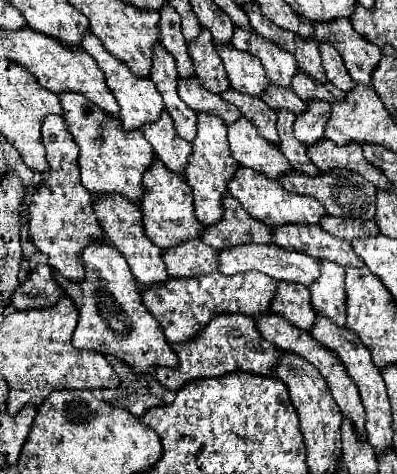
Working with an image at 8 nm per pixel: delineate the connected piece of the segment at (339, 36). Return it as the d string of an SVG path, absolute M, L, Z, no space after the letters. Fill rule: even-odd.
M335 18L329 22L313 22L313 34L319 42L329 42L339 50L345 66L355 82L371 86L373 66L379 62L379 46L357 34L349 18Z

